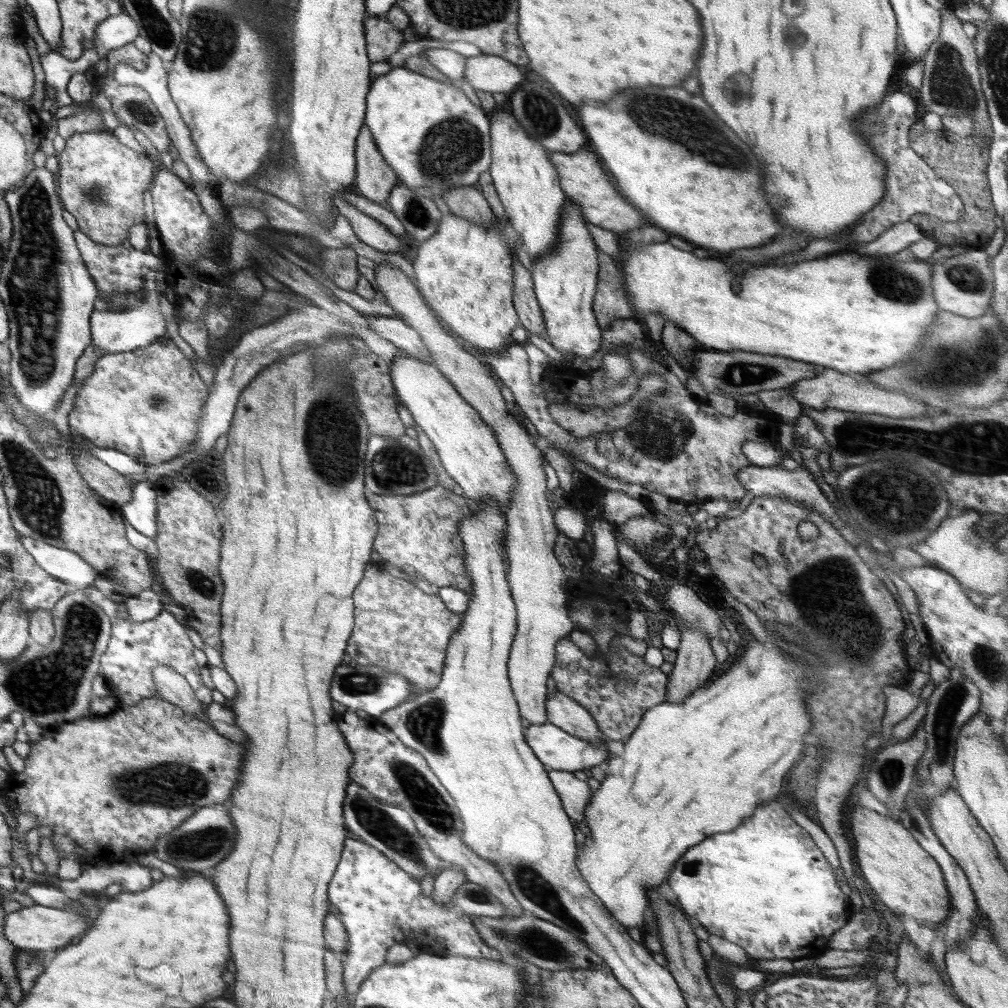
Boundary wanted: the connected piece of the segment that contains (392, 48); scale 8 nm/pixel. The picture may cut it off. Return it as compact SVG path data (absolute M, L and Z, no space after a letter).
M385 15L367 18L365 25L372 62L387 61L405 43L403 31L392 25Z

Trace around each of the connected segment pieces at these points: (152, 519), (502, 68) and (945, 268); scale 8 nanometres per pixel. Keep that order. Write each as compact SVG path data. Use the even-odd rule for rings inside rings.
M149 480L133 483L132 496L132 500L123 505L126 520L140 534L155 538L157 536L157 496L153 483Z
M483 52L478 56L466 57L464 77L474 90L510 94L526 77L526 74L522 76L518 66L501 56Z
M968 247L963 254L935 261L932 270L932 290L940 311L968 318L982 316L992 304L994 290L991 261L984 248Z

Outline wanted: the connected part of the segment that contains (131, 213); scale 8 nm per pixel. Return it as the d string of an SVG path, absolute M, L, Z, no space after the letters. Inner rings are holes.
M106 130L73 134L57 158L58 194L65 202L66 210L78 221L80 232L105 246L122 245L124 240L129 240L133 227L144 223L144 192L151 188L152 178L155 177L154 164L148 156L126 146L117 135Z

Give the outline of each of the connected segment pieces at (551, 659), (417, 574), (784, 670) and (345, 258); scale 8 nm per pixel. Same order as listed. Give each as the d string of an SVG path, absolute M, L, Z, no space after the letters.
M377 263L374 271L376 288L385 296L402 318L418 331L420 340L430 352L432 364L451 382L460 396L473 406L480 418L494 429L503 455L510 463L517 483L514 493L504 509L507 522L505 550L507 553L507 581L517 612L517 629L507 662L509 683L516 698L519 714L532 726L542 726L547 721L546 698L548 677L555 663L556 643L575 629L566 602L570 587L562 565L554 556L554 543L558 536L553 511L546 500L546 475L542 470L545 460L535 447L533 438L520 425L516 416L506 409L500 387L488 372L489 367L462 349L437 321L431 308L418 294L416 286L394 265Z
M437 486L410 496L402 495L374 495L369 496L369 505L376 513L377 525L380 532L373 544L373 550L381 556L381 563L390 562L402 572L409 574L416 580L427 580L439 588L454 587L467 595L471 594L471 578L468 576L464 564L464 549L459 537L459 522L471 516L471 503L463 495L444 490Z
M750 641L746 650L740 656L738 655L738 658L735 658L728 671L708 683L708 686L702 686L702 688L692 691L692 694L680 704L665 701L662 705L648 709L643 715L642 721L638 724L638 728L627 738L623 755L609 759L609 768L612 773L606 775L600 783L600 788L596 790L585 808L583 821L588 829L588 835L586 835L585 849L584 845L582 847L577 846L576 862L580 874L584 877L590 890L602 901L606 910L624 929L628 931L630 928L639 928L643 924L644 910L649 907L649 890L652 887L660 887L666 884L668 875L674 868L676 860L684 852L710 835L734 830L734 828L740 826L742 818L754 814L756 806L762 806L762 804L774 801L777 798L778 792L782 788L782 782L784 782L784 776L790 772L796 758L804 750L804 738L808 734L812 734L812 718L810 718L808 709L804 708L806 686L812 678L814 676L808 672L807 668L804 668L804 665L789 660L784 653L781 653L772 644L767 645L760 641Z
M350 249L323 250L323 272L340 289L356 291L359 271L357 255Z

